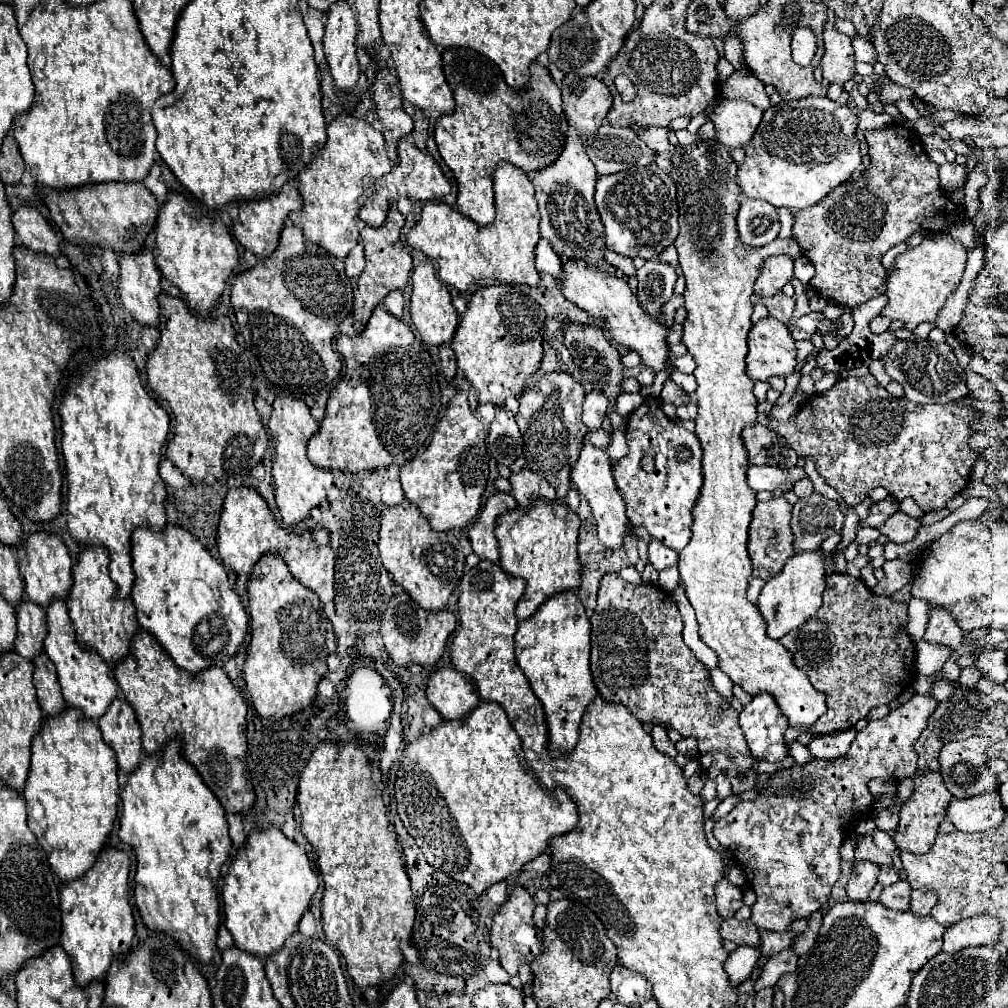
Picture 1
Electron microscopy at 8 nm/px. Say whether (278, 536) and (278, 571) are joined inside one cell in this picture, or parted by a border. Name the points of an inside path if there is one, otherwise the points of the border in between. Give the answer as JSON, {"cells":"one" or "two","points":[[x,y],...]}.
{"cells":"two","points":[[248,576],[251,574],[255,563],[265,553],[276,553],[287,563],[291,573],[305,587],[312,589],[316,596],[319,596],[322,604]]}

